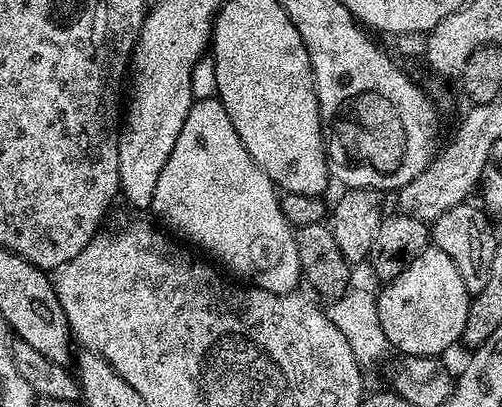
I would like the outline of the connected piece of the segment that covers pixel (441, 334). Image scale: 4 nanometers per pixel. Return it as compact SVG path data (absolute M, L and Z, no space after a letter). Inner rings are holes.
M428 245L426 250L421 251L413 261L407 265L405 272L401 272L401 276L397 276L391 282L386 283L382 287L383 291L378 291L377 301L379 303L379 315L381 316L381 328L387 337L388 347L399 349L400 355L406 356L412 354L418 358L434 358L436 356L446 355L446 350L450 348L454 342L458 343L463 336L465 328L465 316L469 316L469 308L471 307L472 295L468 294L465 283L461 280L461 272L457 272L457 264L453 264L453 260L449 260L449 256L445 256L445 252L441 252L435 245Z

